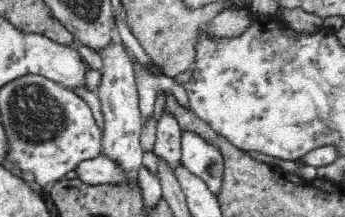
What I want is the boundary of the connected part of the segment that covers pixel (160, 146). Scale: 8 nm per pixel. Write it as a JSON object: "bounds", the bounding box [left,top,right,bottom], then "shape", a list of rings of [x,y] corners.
{"bounds":[152,109,182,171],"shape":[[[163,109],[157,120],[156,141],[152,154],[168,163],[174,171],[181,162],[182,132],[177,119]]]}

